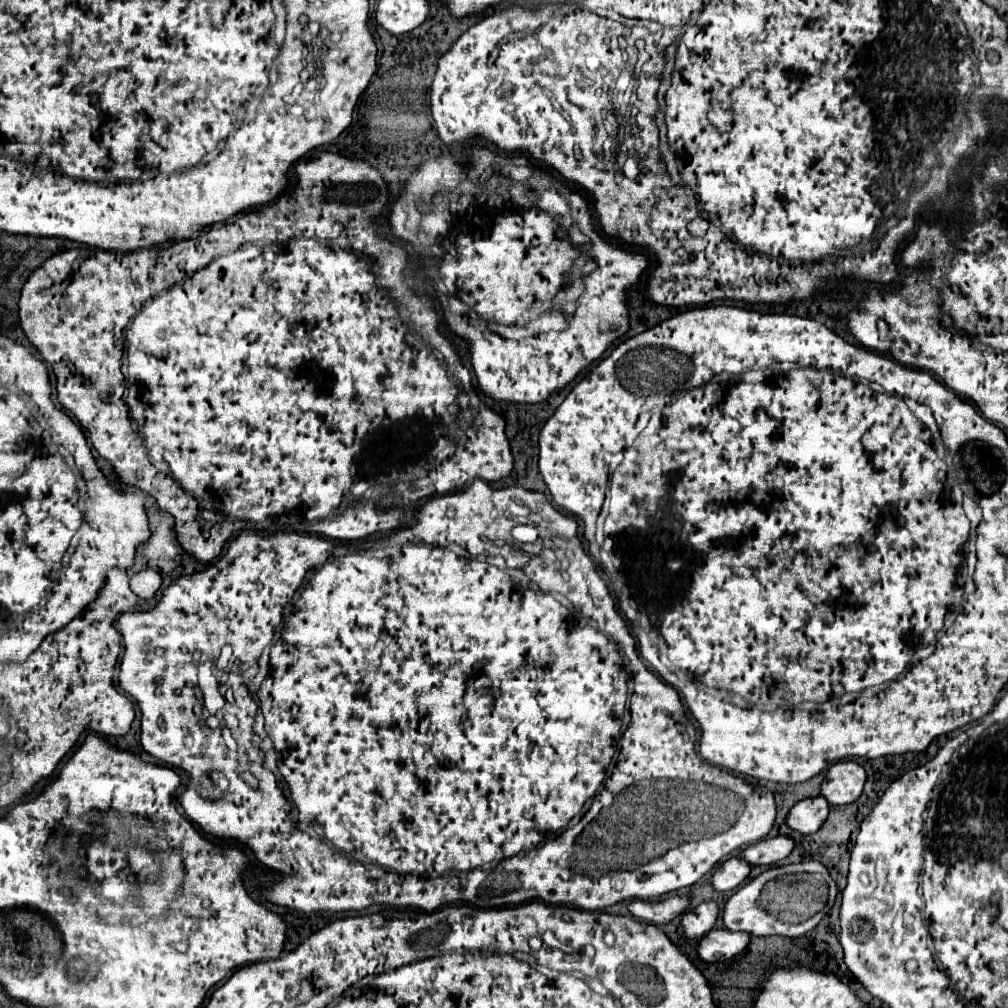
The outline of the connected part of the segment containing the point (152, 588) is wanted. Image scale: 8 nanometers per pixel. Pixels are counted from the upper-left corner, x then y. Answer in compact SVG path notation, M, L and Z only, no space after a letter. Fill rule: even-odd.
M142 569L140 573L136 573L130 579L130 589L140 597L140 599L152 599L154 593L160 589L162 585L162 577L158 571L154 569Z

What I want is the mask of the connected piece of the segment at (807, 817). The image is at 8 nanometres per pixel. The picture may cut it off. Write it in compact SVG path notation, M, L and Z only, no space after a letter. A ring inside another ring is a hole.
M822 795L808 797L808 799L798 801L790 809L786 823L794 831L810 835L810 833L816 833L824 825L824 821L828 817L828 811L830 811L830 805L828 805L828 801Z

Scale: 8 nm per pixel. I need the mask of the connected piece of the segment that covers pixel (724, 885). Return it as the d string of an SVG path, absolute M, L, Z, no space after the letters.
M734 855L726 859L714 873L714 889L716 891L730 891L742 885L748 875L752 873L752 865L746 863L746 859L740 859L740 855Z

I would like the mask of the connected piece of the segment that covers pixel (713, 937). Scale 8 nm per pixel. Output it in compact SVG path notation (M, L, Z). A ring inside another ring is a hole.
M712 929L698 945L698 955L706 963L728 961L734 955L742 953L750 943L750 935L742 931L728 929Z

